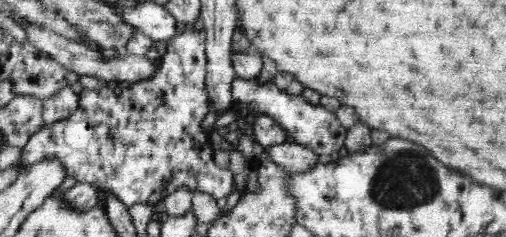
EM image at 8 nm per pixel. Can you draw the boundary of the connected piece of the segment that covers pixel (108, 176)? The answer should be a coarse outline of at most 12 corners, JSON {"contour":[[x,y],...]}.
{"contour":[[206,28],[154,79],[77,94],[20,166],[155,205],[240,191],[201,125]]}

